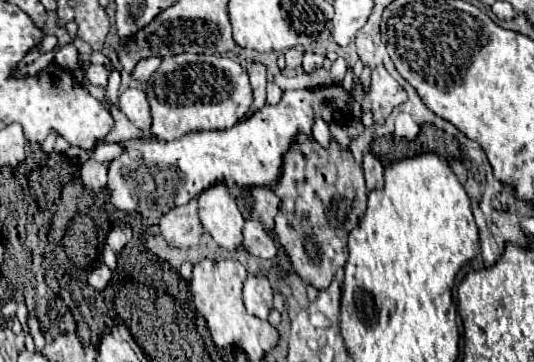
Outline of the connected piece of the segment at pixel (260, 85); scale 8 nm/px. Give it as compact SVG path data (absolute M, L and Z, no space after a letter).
M252 62L248 66L248 72L250 72L252 90L254 90L254 102L248 110L248 114L252 114L252 112L264 108L264 104L266 104L266 66L260 62Z

